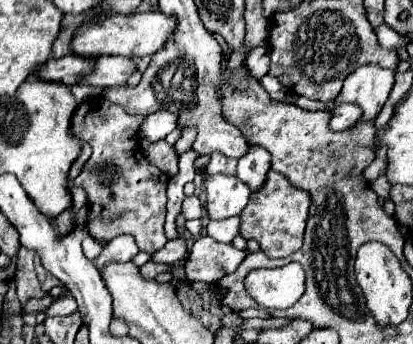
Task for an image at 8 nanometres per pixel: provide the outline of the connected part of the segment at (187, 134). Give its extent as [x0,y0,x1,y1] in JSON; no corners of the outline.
[174,128,196,156]

